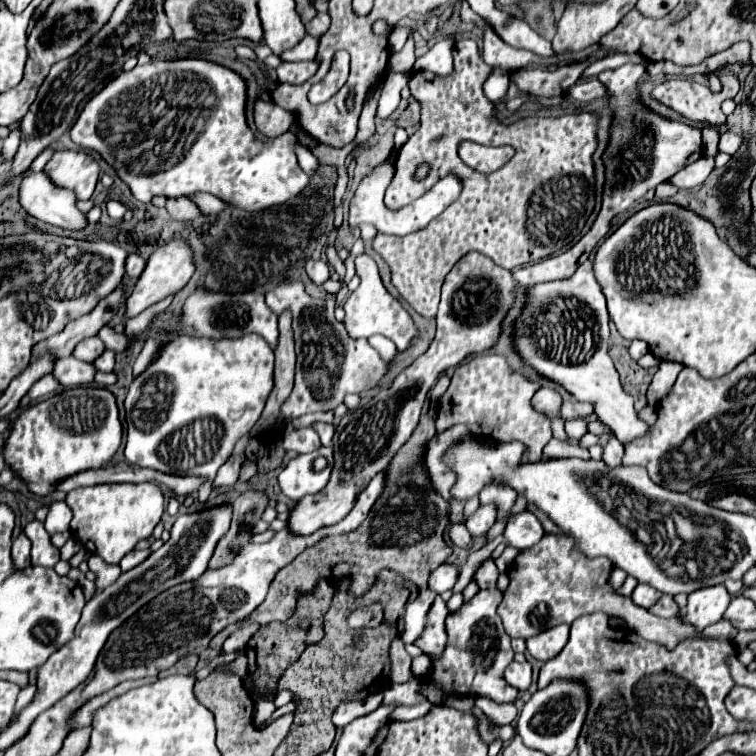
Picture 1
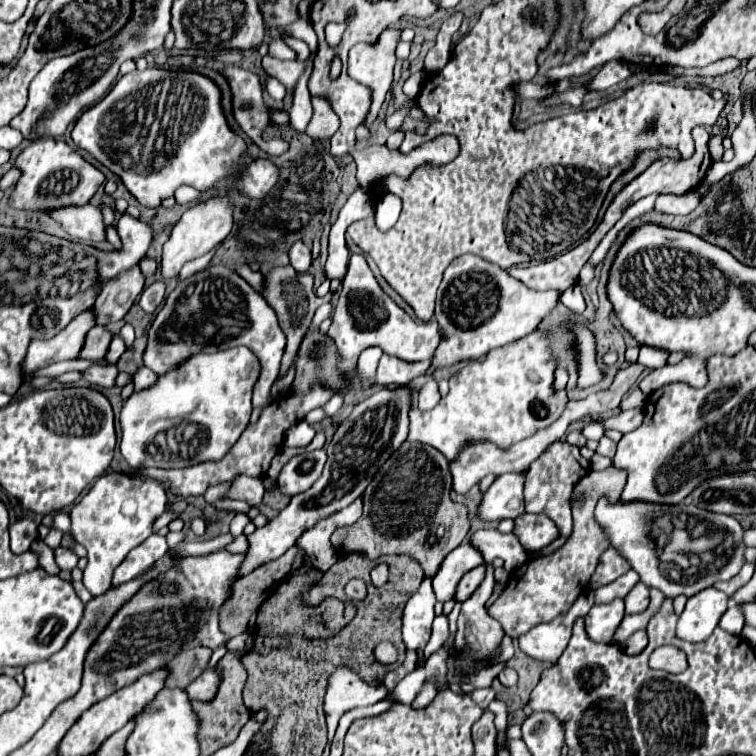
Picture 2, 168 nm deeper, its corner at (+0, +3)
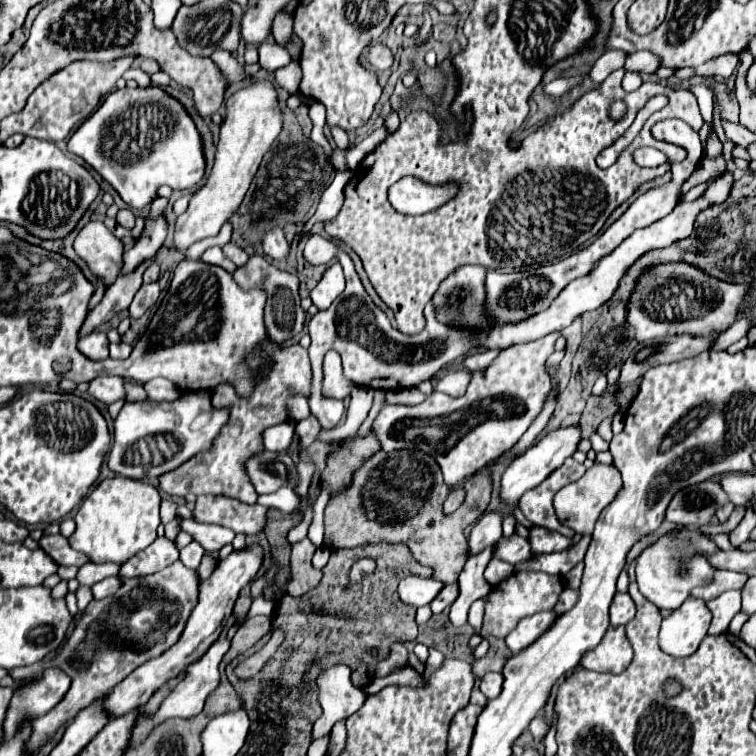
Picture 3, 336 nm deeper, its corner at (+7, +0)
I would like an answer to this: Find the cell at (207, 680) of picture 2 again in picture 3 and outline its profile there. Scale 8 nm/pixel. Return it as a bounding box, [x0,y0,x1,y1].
[129,637,231,745]

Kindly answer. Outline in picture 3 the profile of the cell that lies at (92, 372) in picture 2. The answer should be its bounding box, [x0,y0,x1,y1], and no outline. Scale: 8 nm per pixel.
[89,377,125,405]

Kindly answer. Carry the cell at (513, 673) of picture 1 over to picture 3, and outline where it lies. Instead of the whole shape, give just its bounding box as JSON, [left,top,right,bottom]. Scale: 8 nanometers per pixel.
[479,673,503,699]

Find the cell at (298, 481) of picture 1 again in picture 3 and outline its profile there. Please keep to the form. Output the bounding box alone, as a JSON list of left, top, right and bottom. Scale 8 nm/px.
[247,451,297,495]

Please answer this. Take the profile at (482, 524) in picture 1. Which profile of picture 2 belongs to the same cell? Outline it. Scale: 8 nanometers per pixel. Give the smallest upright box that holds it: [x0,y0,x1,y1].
[476,474,524,522]

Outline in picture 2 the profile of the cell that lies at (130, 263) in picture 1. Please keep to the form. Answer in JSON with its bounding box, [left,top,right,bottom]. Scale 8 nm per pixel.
[138,256,158,278]

